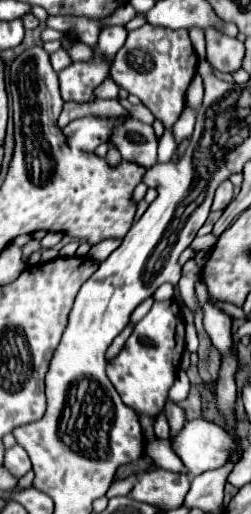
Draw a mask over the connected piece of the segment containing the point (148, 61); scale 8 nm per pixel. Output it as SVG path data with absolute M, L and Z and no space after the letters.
M144 24L128 34L126 44L114 56L110 74L120 88L138 96L142 104L150 108L150 112L162 120L166 128L170 128L184 110L184 94L196 74L196 66L198 56L190 44L188 32Z

